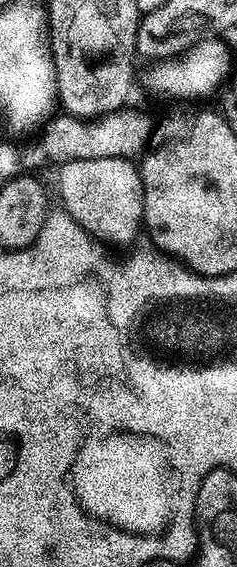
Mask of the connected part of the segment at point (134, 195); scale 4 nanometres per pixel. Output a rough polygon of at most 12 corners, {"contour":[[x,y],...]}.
{"contour":[[131,159],[59,165],[63,211],[105,245],[144,222]]}

